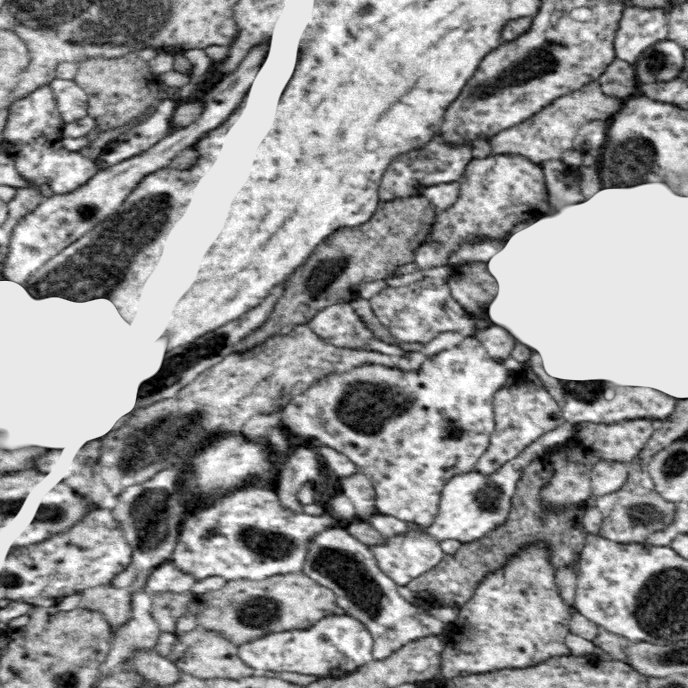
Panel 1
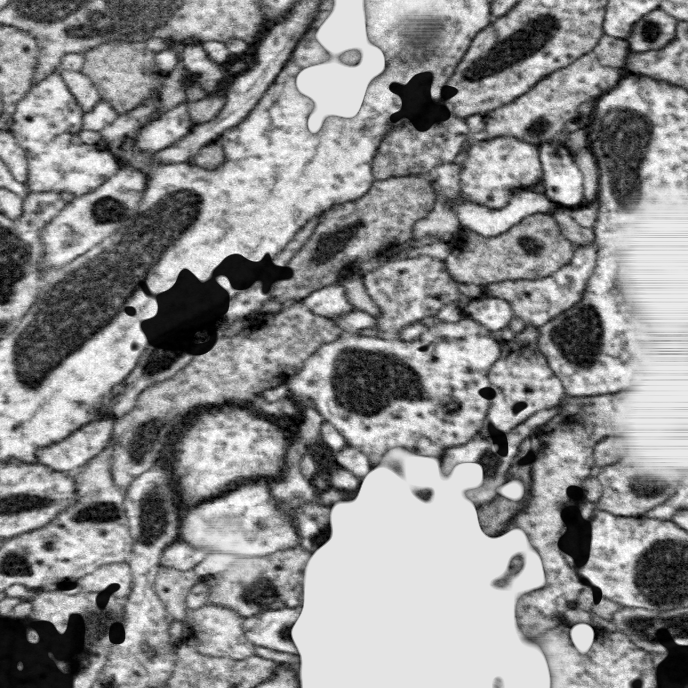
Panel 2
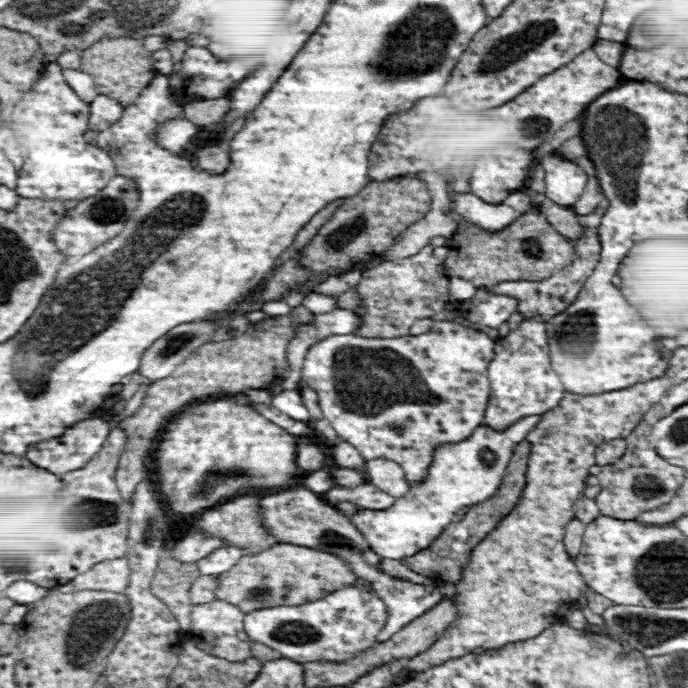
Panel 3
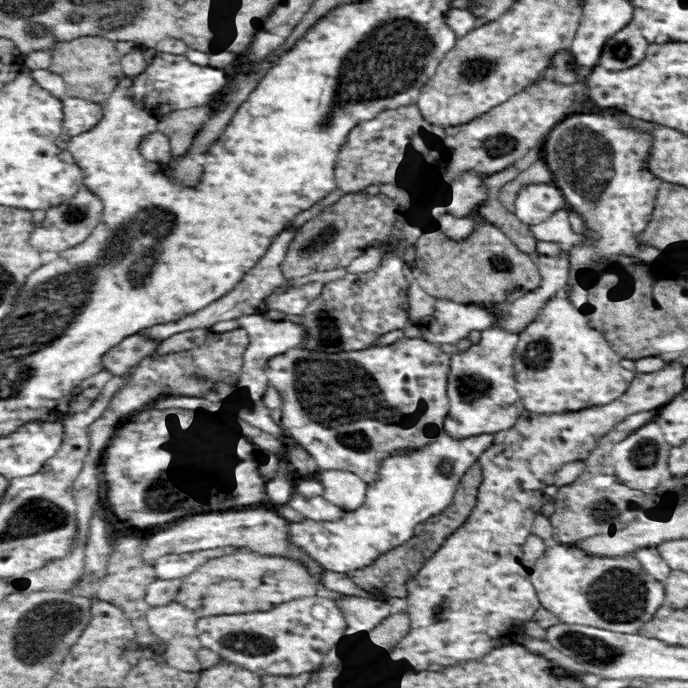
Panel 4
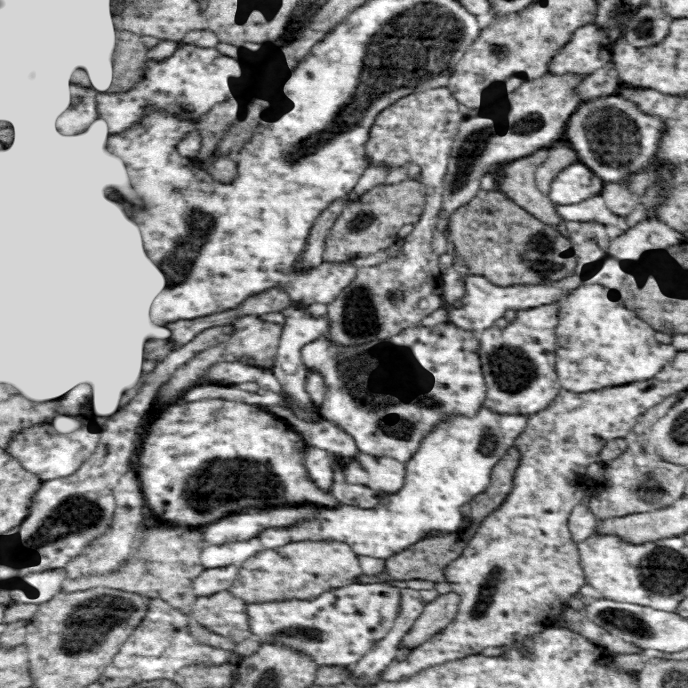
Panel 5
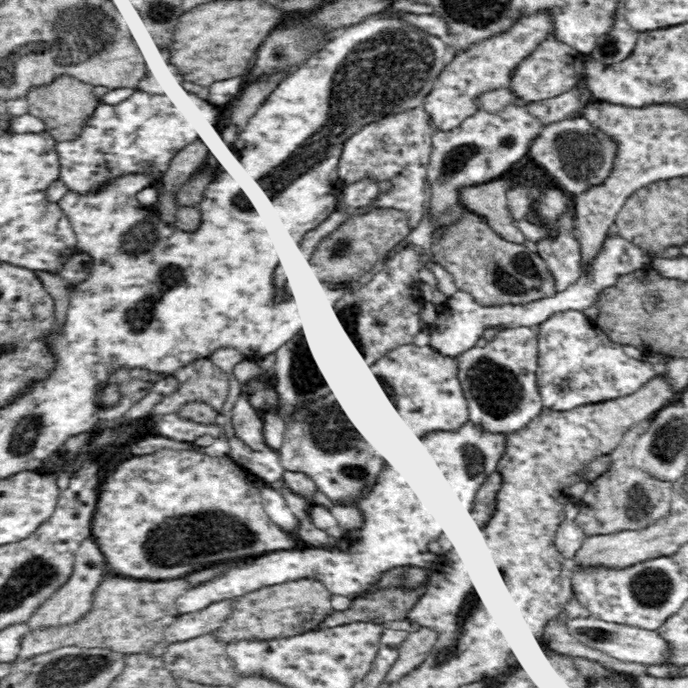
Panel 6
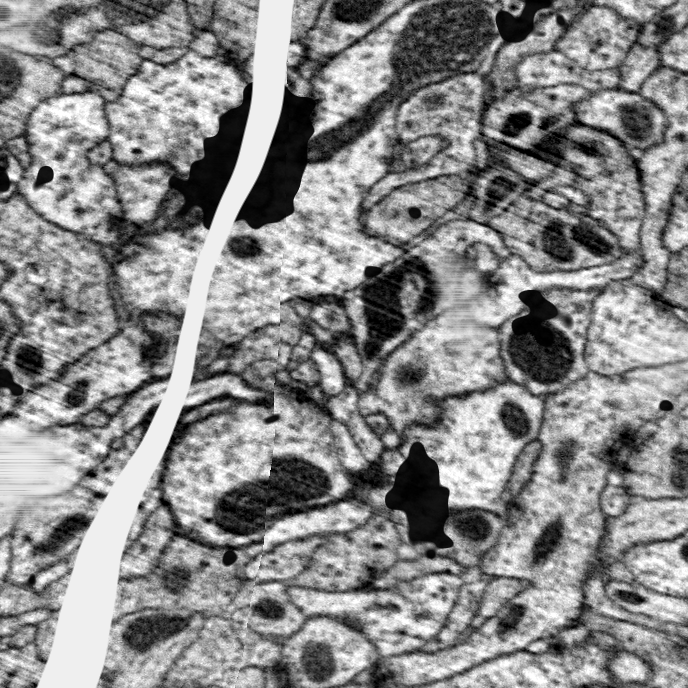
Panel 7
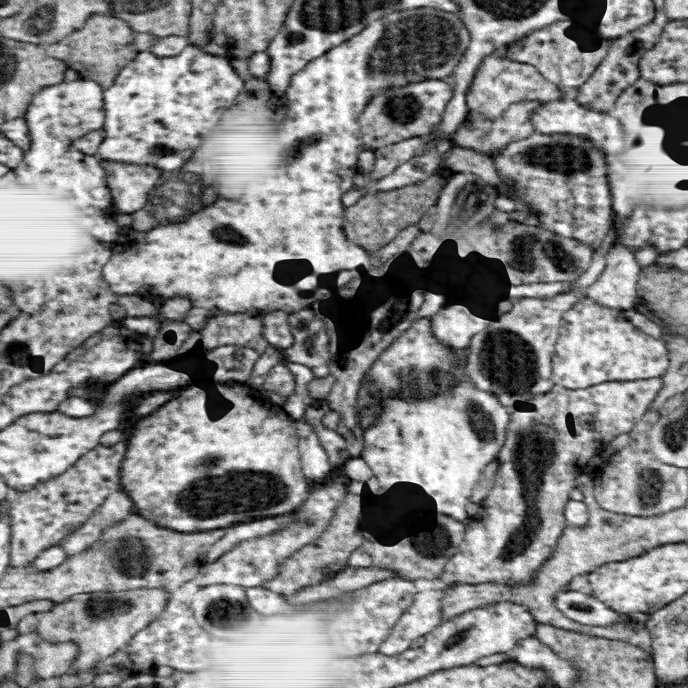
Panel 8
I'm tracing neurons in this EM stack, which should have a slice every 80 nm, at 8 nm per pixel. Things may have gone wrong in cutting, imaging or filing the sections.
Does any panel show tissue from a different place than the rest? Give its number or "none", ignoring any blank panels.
none

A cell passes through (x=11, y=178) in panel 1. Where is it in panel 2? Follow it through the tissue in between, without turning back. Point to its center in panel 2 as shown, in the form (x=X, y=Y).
(x=4, y=144)

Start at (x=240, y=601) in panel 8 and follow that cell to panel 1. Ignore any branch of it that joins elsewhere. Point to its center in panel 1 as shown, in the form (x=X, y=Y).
(x=204, y=655)

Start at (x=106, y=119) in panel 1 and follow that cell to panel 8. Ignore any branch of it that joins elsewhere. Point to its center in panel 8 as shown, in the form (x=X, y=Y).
(x=106, y=44)

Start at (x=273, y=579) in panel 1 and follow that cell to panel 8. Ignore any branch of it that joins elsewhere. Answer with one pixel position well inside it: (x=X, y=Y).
(x=311, y=566)

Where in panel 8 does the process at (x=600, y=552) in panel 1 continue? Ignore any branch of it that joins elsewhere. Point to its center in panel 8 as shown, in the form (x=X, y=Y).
(x=651, y=582)

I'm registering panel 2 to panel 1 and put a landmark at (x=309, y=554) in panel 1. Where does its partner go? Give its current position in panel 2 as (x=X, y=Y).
(x=312, y=532)

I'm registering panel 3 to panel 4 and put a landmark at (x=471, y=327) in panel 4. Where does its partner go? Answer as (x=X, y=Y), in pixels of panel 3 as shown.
(x=508, y=309)

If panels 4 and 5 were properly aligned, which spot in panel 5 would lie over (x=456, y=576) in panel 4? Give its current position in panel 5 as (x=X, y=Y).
(x=502, y=558)

